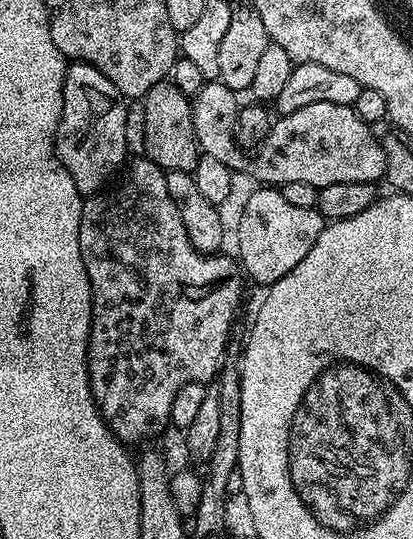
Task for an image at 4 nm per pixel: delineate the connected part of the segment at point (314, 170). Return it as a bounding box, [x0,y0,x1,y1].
[248,104,386,188]

